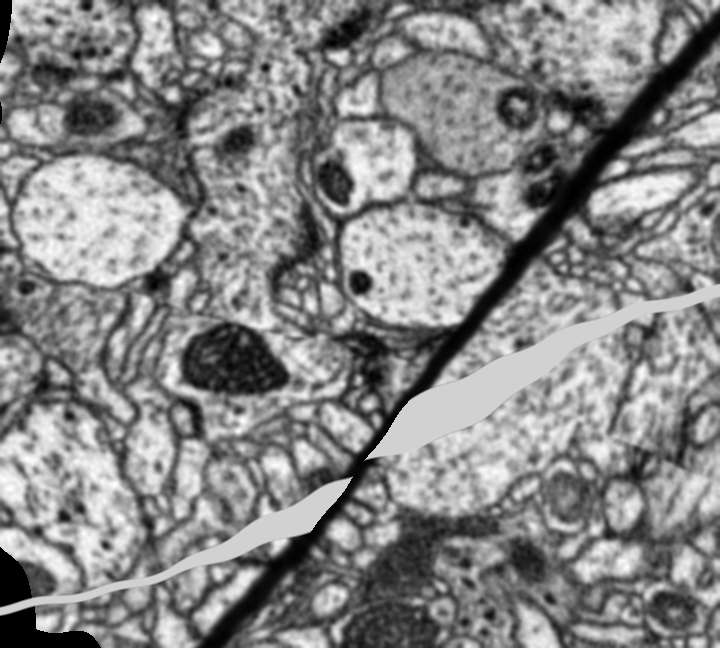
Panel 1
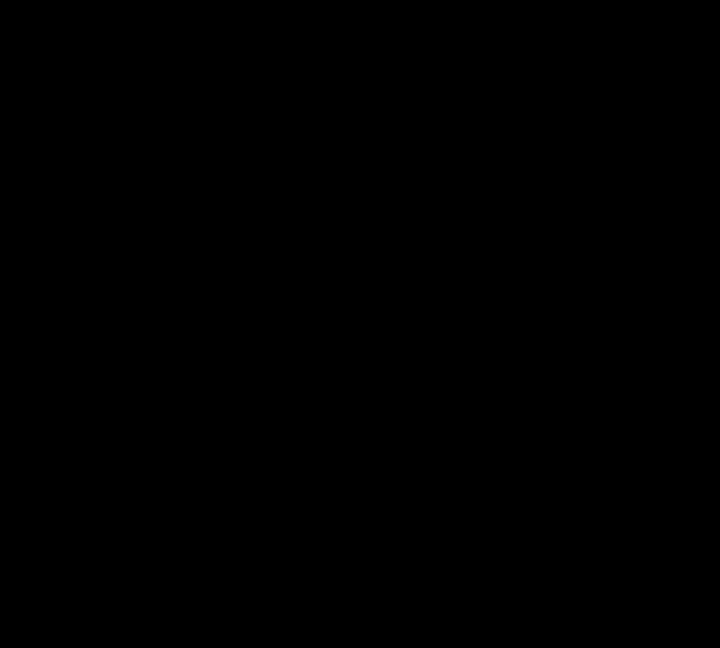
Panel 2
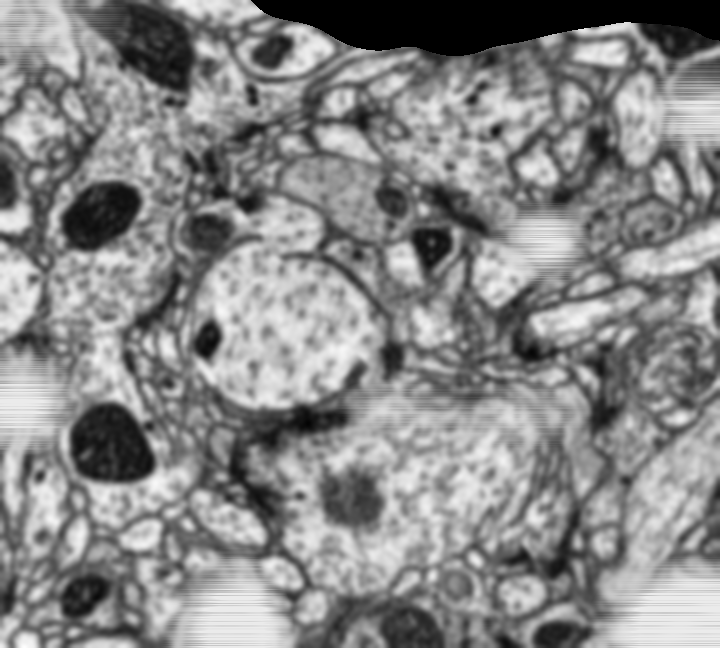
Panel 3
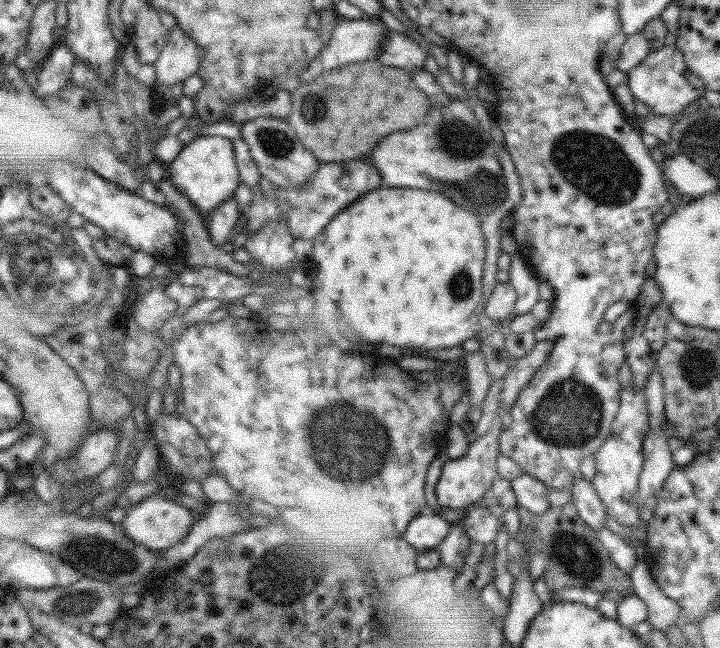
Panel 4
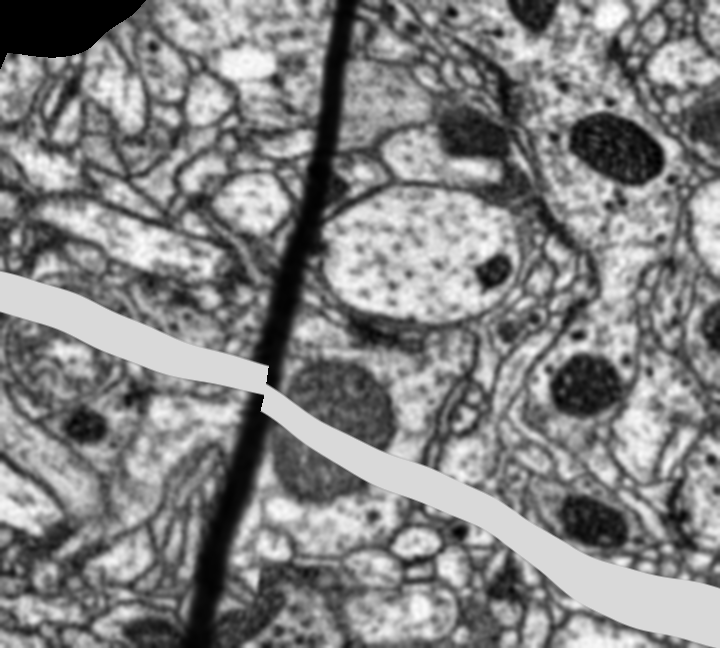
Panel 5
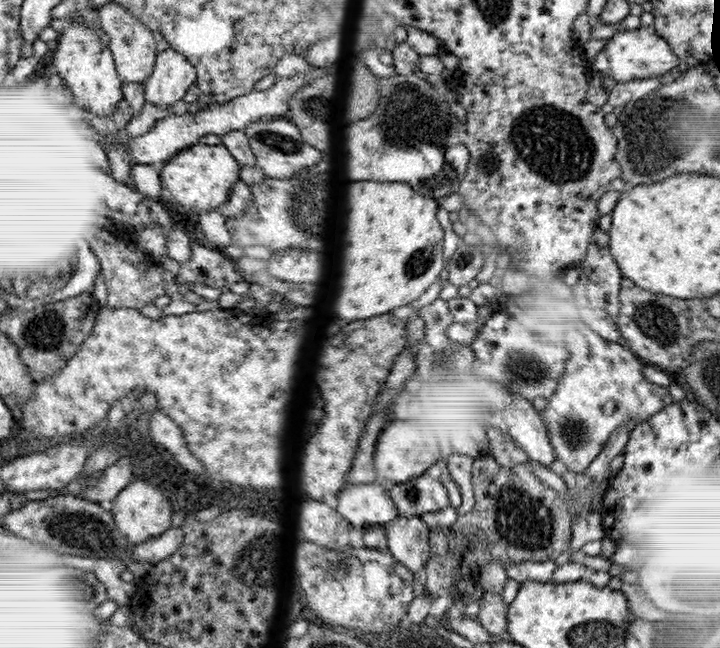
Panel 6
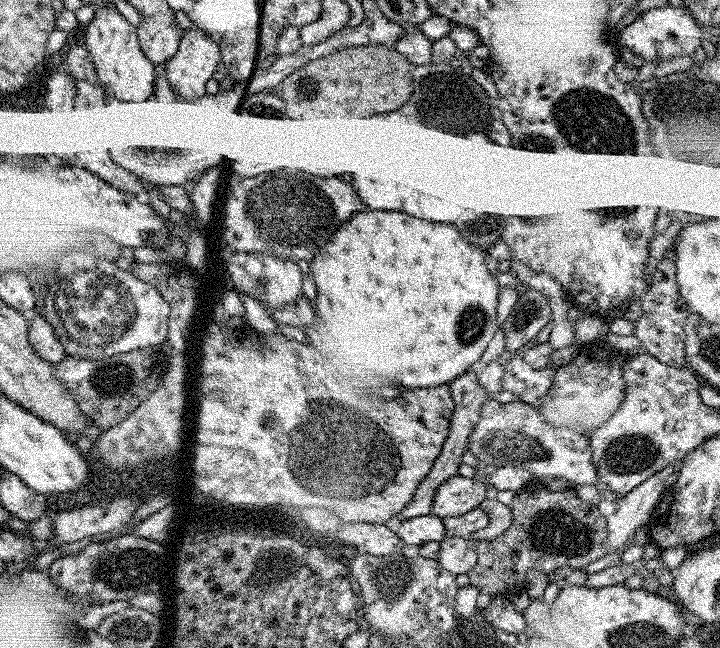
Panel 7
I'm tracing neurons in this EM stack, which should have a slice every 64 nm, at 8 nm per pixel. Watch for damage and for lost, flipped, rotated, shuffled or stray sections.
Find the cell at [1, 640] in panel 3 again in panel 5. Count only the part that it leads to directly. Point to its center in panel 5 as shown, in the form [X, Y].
[697, 561]

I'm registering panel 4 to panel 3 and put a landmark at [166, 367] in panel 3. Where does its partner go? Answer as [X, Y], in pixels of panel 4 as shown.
[499, 318]

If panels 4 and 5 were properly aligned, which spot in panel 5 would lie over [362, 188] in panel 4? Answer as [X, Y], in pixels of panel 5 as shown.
[374, 181]

